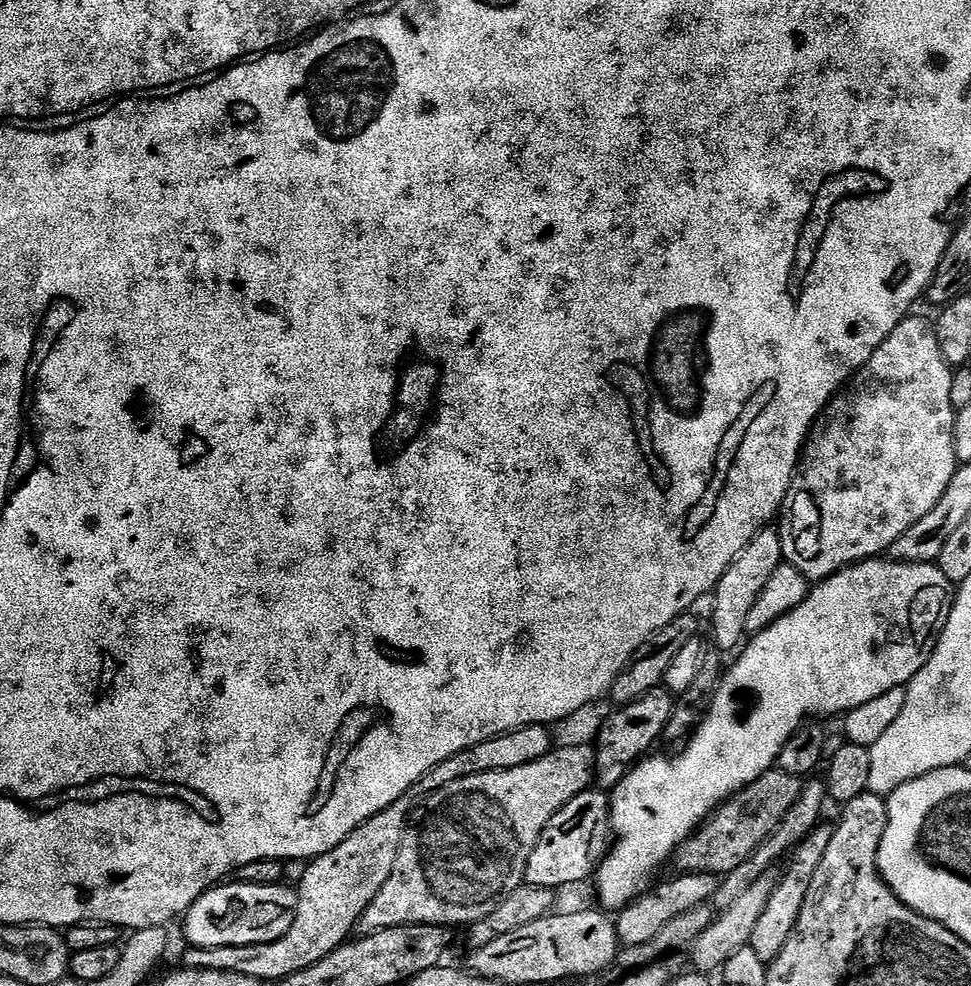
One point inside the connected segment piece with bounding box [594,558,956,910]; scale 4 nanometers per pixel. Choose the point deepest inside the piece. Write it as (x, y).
(869, 628)

